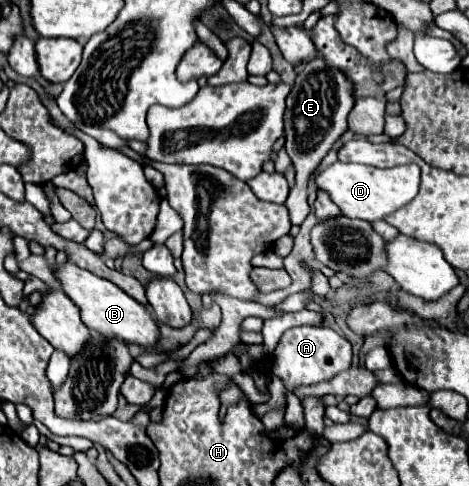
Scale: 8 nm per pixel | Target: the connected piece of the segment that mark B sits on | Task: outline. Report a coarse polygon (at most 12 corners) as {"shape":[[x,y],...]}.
{"shape":[[69,261],[55,273],[83,323],[145,349],[157,319],[115,283]]}

